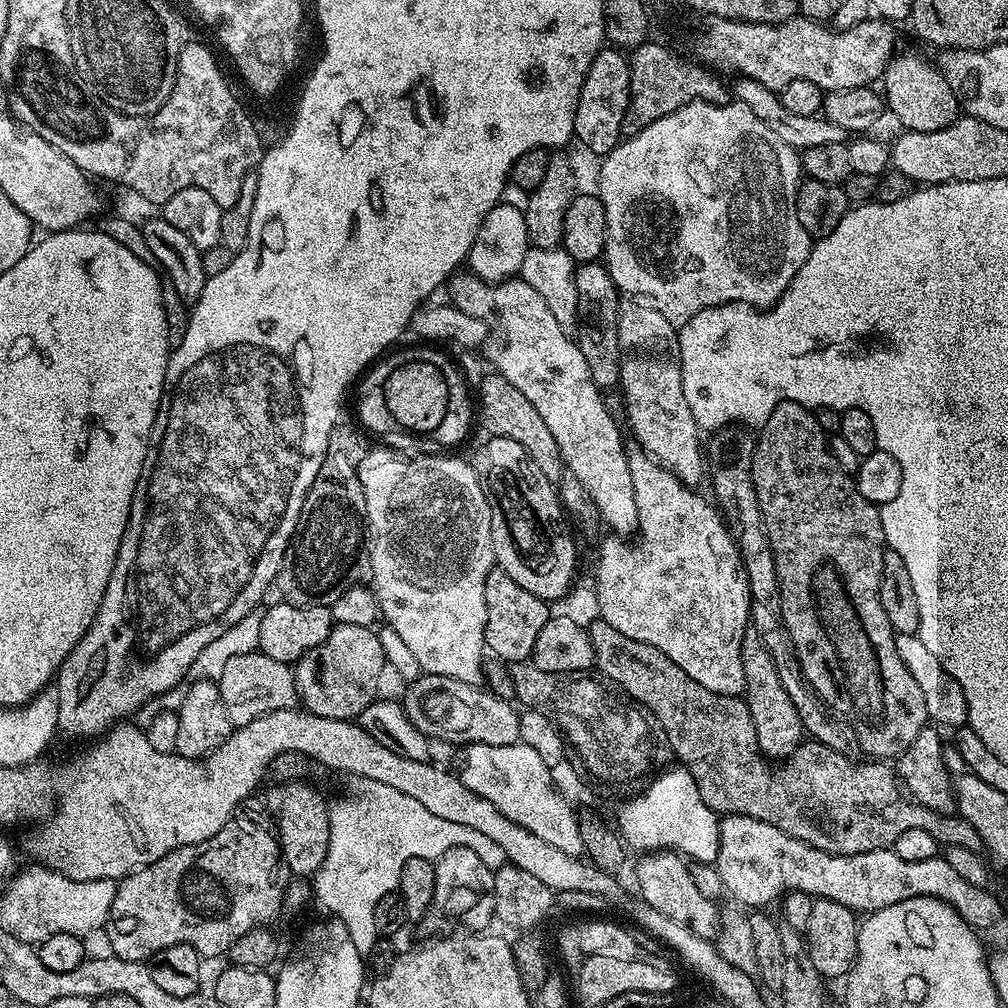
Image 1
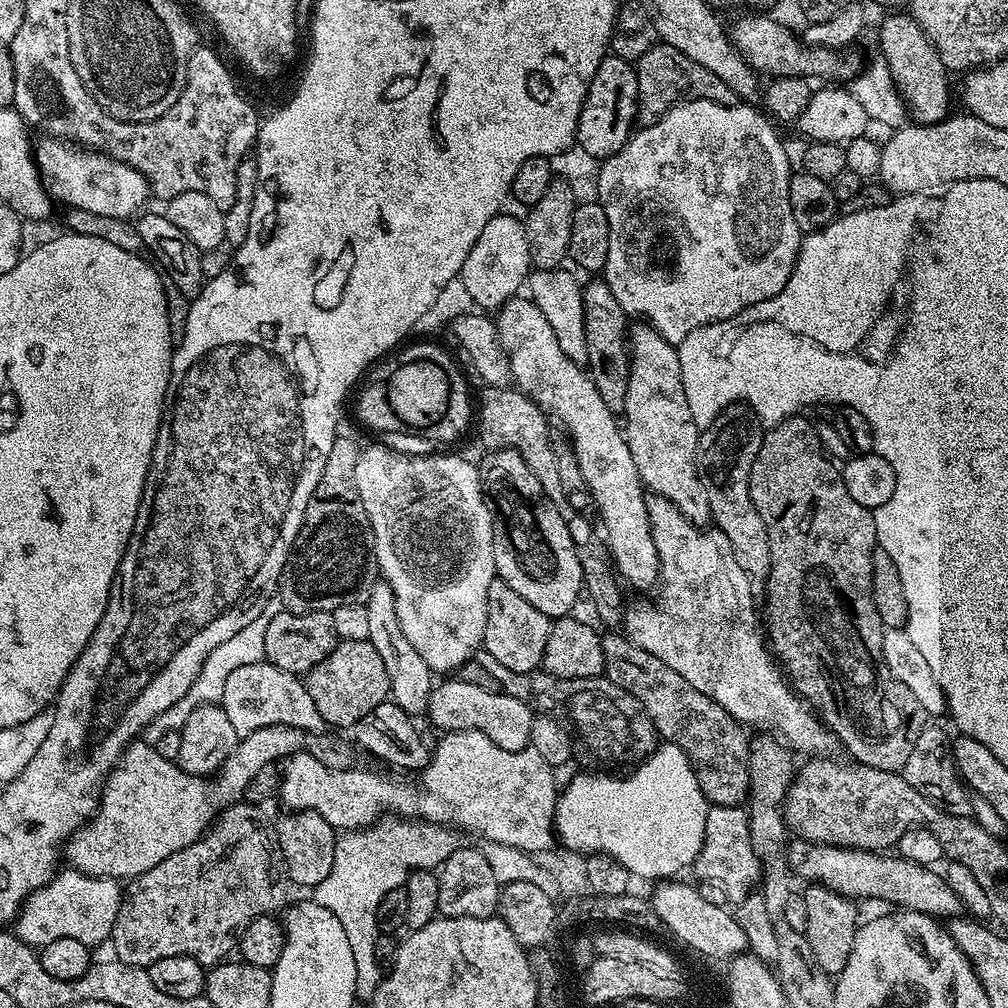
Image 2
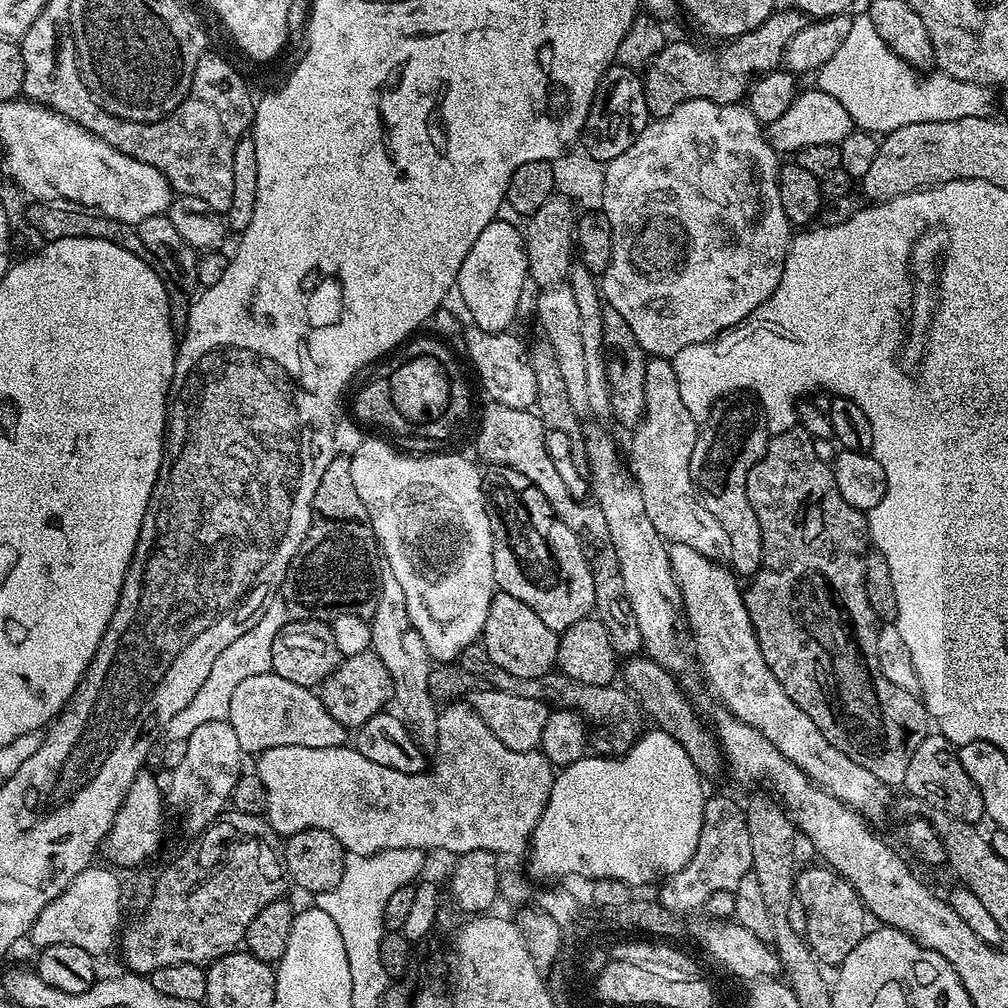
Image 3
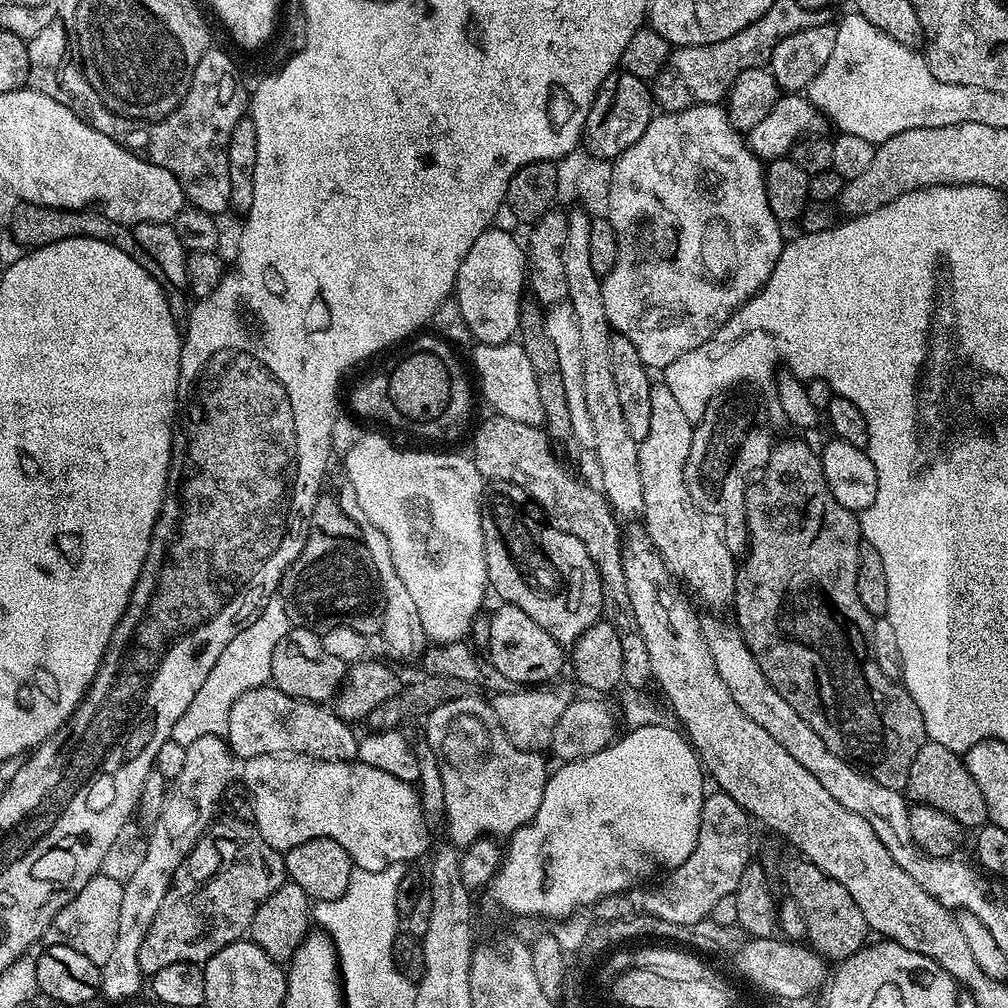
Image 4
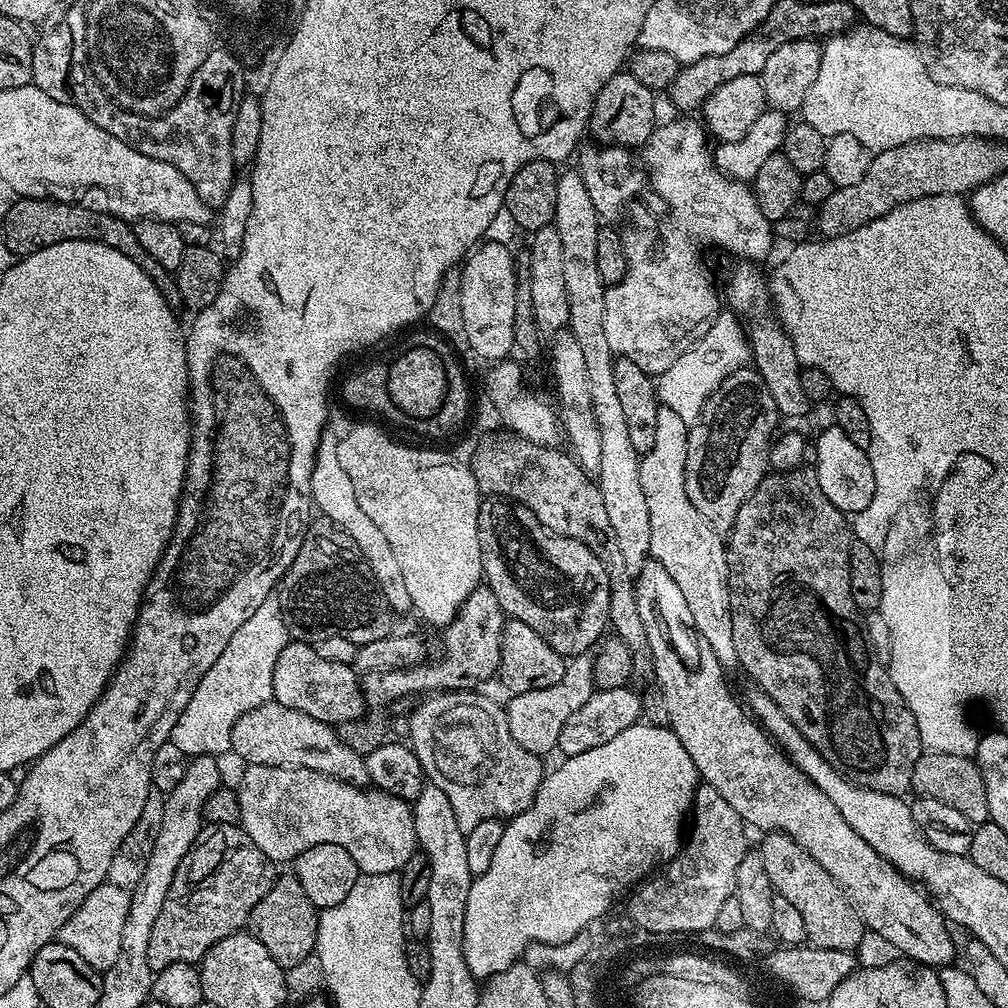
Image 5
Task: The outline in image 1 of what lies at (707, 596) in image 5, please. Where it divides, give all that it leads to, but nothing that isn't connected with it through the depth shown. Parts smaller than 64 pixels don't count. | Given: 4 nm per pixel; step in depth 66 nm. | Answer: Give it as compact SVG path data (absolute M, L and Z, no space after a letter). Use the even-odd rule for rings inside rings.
M628 298L621 303L618 314L618 350L620 351L620 383L619 391L624 391L624 410L628 414L628 424L636 435L636 440L641 449L647 452L656 463L661 464L667 472L673 472L682 483L689 486L696 486L699 480L703 481L706 476L706 464L702 459L702 433L699 425L694 422L694 414L690 414L690 406L686 403L686 394L682 394L682 366L680 365L680 337L677 325L666 322L662 314L647 302L641 302L636 298Z

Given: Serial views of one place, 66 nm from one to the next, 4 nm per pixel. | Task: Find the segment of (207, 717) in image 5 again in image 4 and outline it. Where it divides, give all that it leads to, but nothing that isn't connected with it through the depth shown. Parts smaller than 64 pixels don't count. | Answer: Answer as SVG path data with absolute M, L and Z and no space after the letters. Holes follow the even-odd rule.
M283 603L265 604L242 631L230 638L226 650L218 654L218 662L214 662L210 674L206 674L206 682L202 682L198 694L194 694L194 702L190 702L190 706L186 706L186 714L174 722L171 739L187 746L190 742L198 742L198 738L203 736L224 736L235 700L271 681L270 662L274 658L274 646L278 646L289 627L288 611Z

